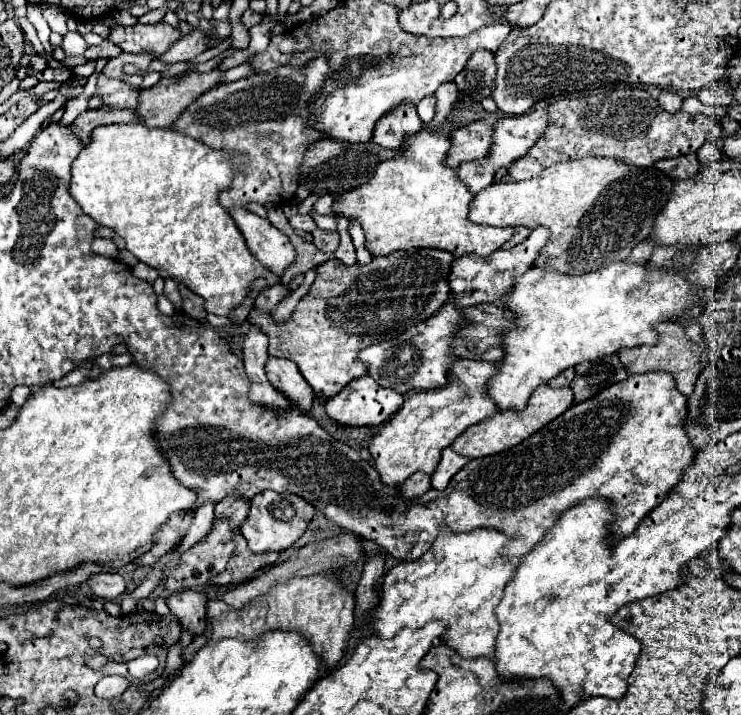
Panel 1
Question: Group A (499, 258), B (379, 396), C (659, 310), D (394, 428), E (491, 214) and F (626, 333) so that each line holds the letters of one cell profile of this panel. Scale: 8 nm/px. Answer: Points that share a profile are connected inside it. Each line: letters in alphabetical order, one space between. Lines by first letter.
A
B
C F
D
E

